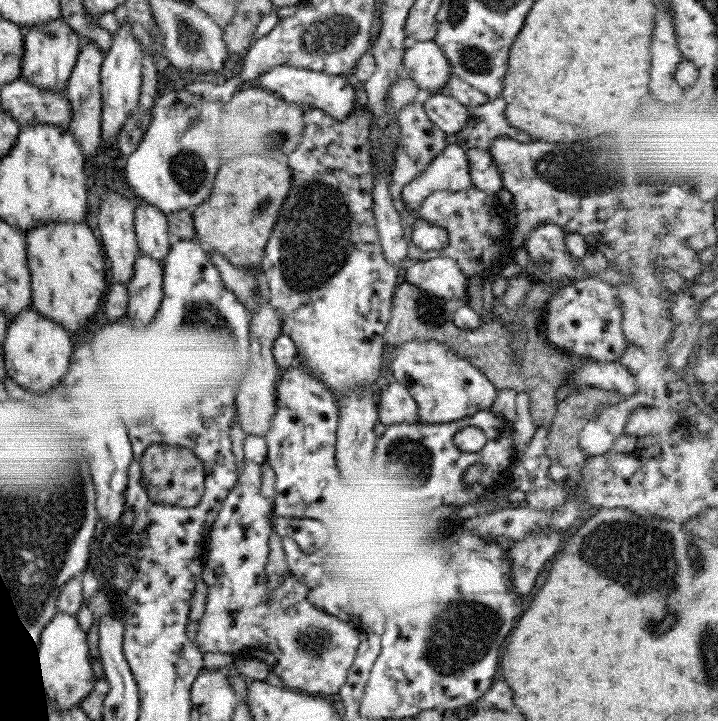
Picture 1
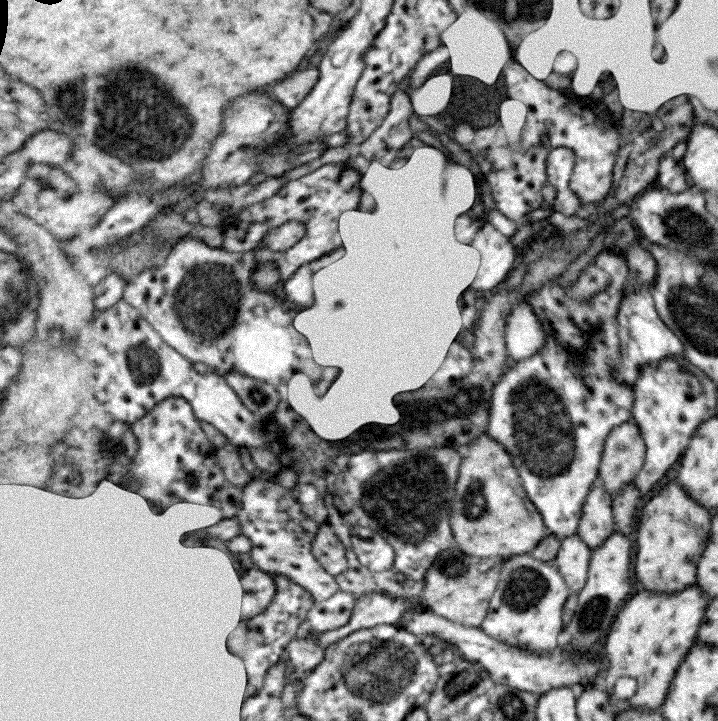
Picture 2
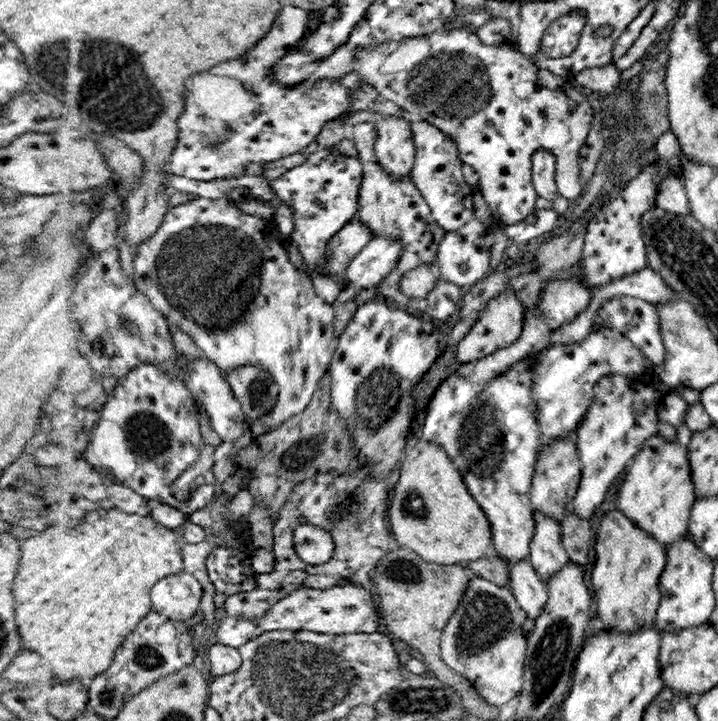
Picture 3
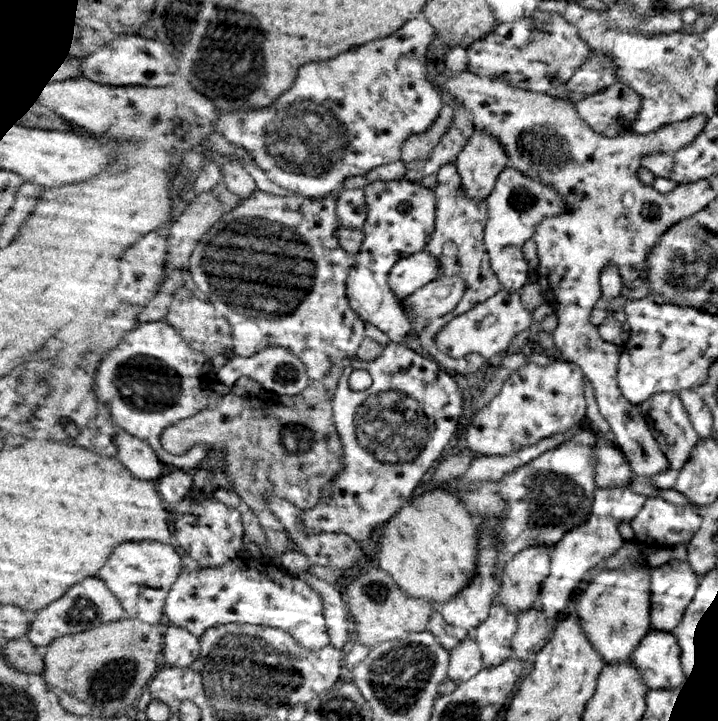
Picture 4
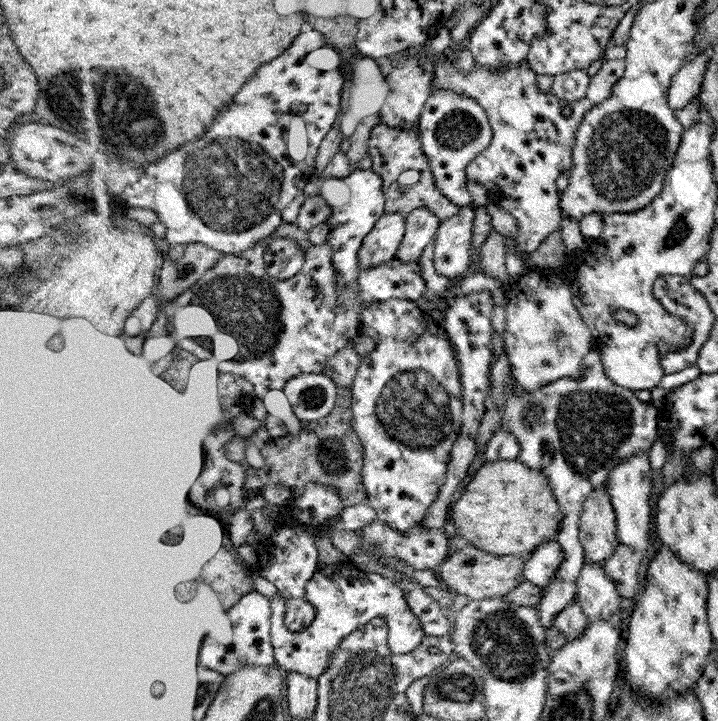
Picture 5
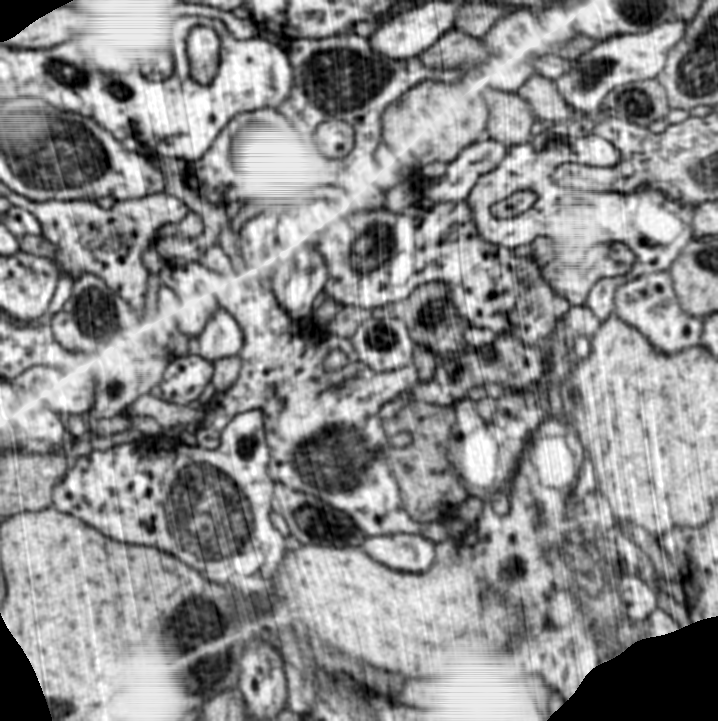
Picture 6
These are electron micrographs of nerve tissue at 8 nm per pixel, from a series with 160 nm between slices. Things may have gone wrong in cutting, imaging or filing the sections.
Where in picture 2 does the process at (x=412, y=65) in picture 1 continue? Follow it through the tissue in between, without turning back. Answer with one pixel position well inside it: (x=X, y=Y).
(x=305, y=654)

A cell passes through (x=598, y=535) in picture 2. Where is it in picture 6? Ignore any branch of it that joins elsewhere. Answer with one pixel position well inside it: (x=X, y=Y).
(x=517, y=32)

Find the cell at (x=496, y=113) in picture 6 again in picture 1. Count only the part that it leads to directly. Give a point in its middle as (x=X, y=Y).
(x=253, y=122)

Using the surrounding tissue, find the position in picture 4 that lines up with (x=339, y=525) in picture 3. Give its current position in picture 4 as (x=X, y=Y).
(x=331, y=523)

